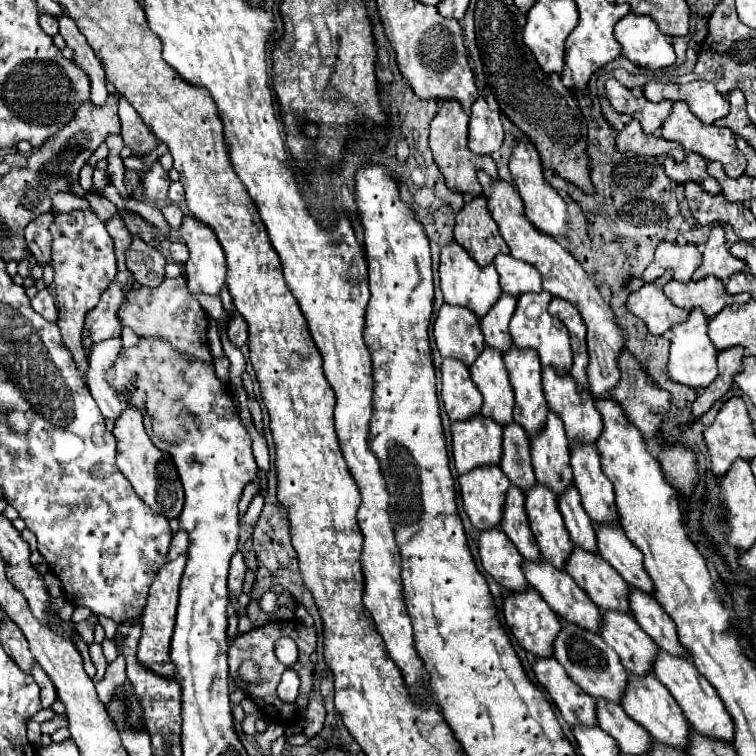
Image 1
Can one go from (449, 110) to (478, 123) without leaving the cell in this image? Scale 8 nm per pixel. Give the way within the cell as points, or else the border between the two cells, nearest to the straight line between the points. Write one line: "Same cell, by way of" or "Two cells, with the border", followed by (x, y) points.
Two cells, with the border (469, 114), (468, 147), (475, 154), (481, 156), (491, 155)

